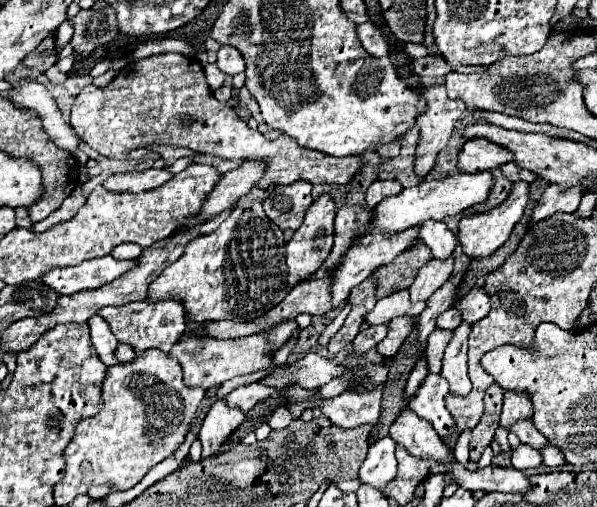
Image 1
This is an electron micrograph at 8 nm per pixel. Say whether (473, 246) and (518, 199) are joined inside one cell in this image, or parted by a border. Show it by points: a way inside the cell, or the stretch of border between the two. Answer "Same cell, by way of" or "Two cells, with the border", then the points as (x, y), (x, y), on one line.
Same cell, by way of (497, 228)

